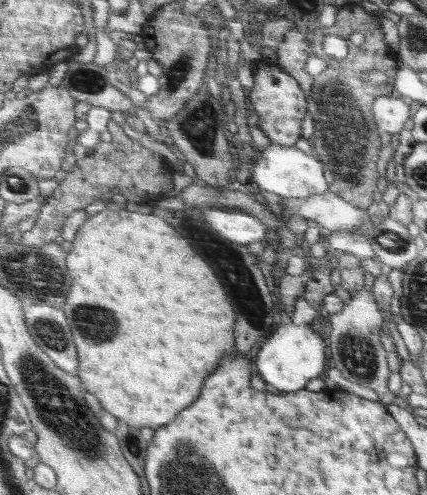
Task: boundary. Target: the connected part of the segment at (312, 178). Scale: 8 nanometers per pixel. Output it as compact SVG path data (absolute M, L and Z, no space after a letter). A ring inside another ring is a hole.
M272 142L261 156L255 159L253 185L274 192L279 196L293 198L307 198L316 194L323 194L328 190L328 182L324 177L324 168L315 154L309 155L295 146L281 146Z

